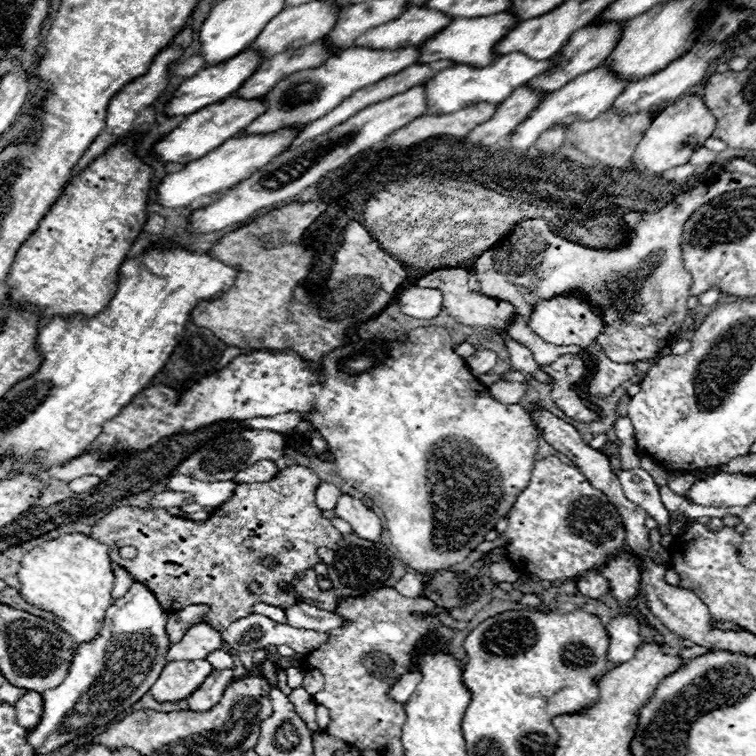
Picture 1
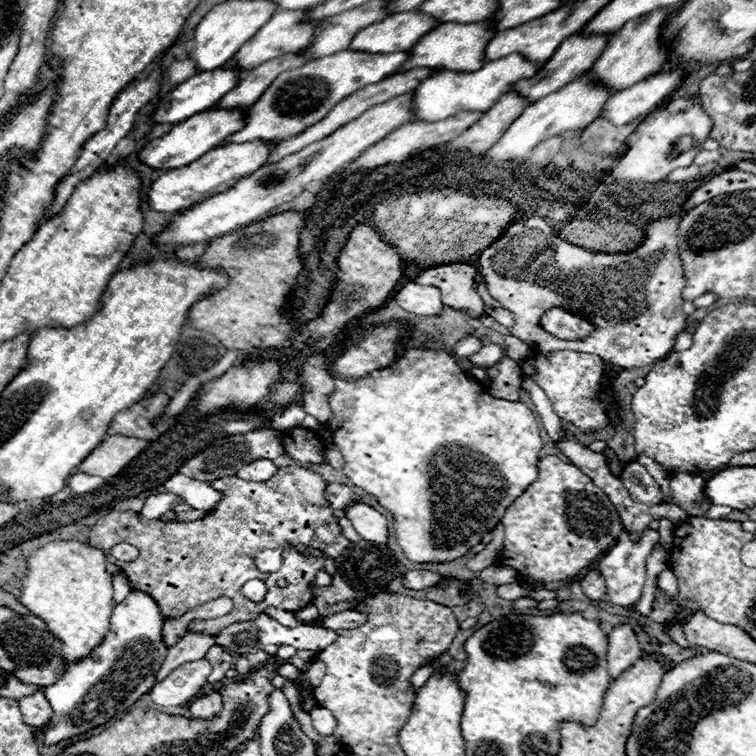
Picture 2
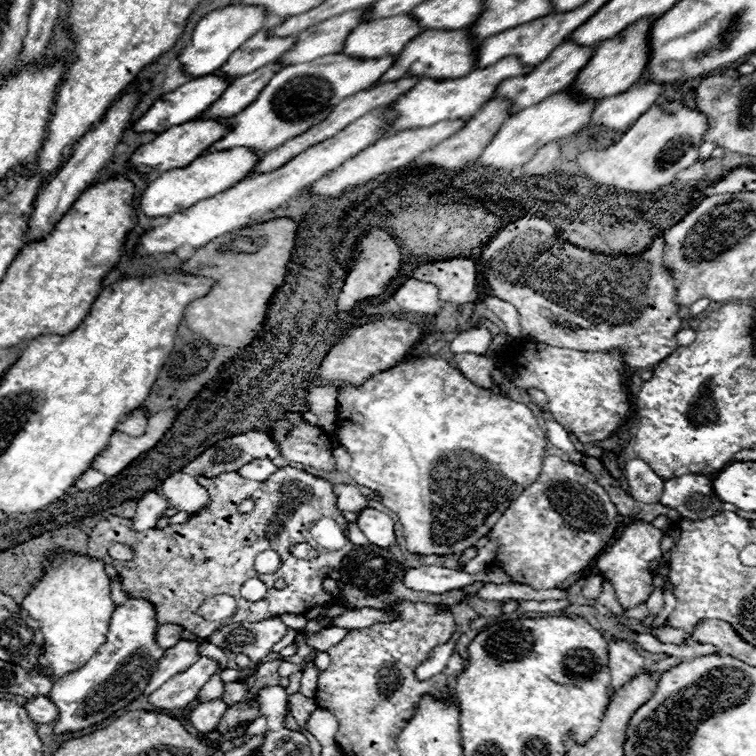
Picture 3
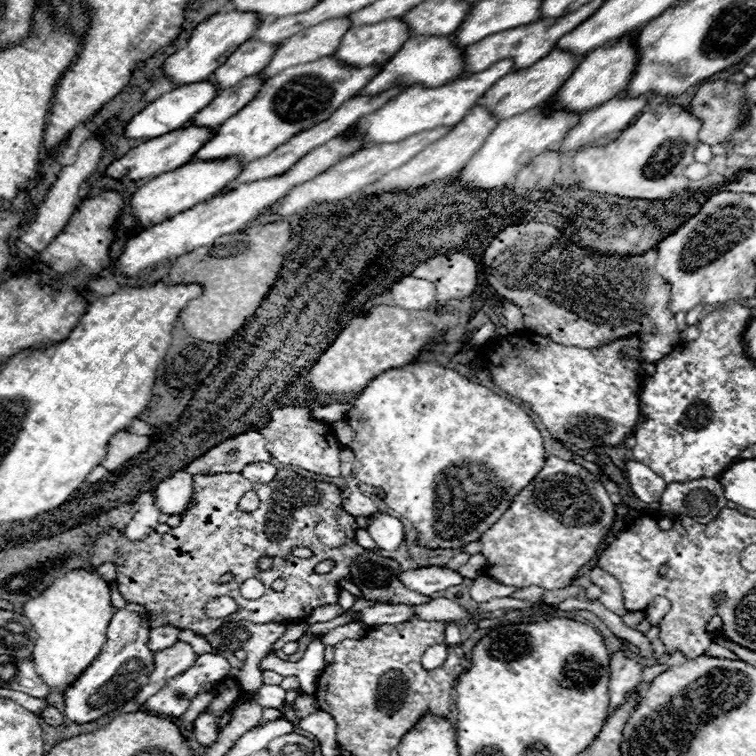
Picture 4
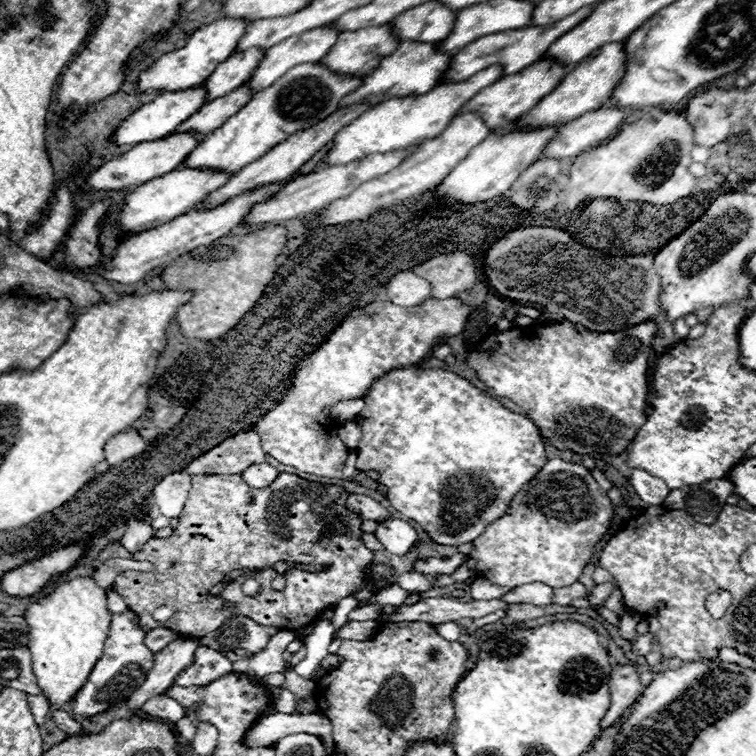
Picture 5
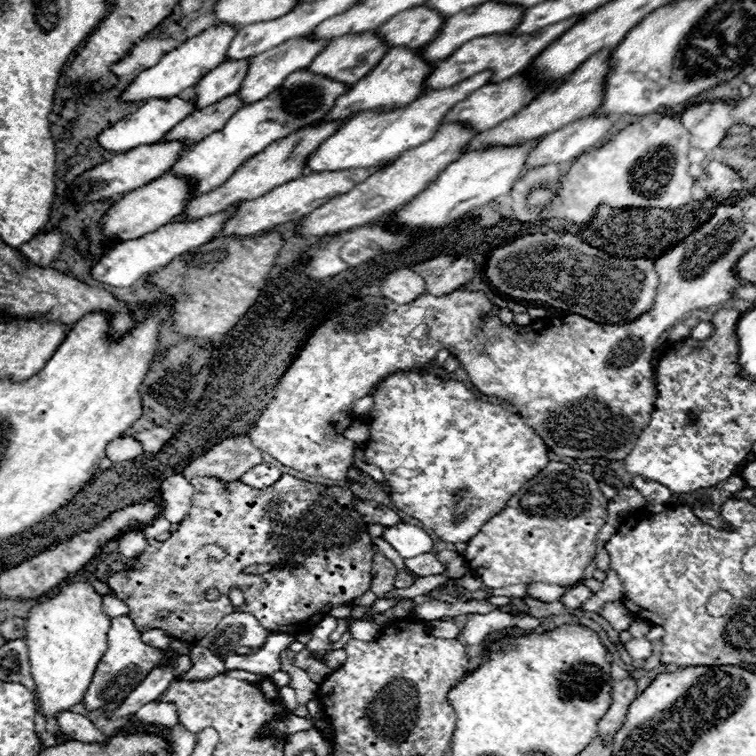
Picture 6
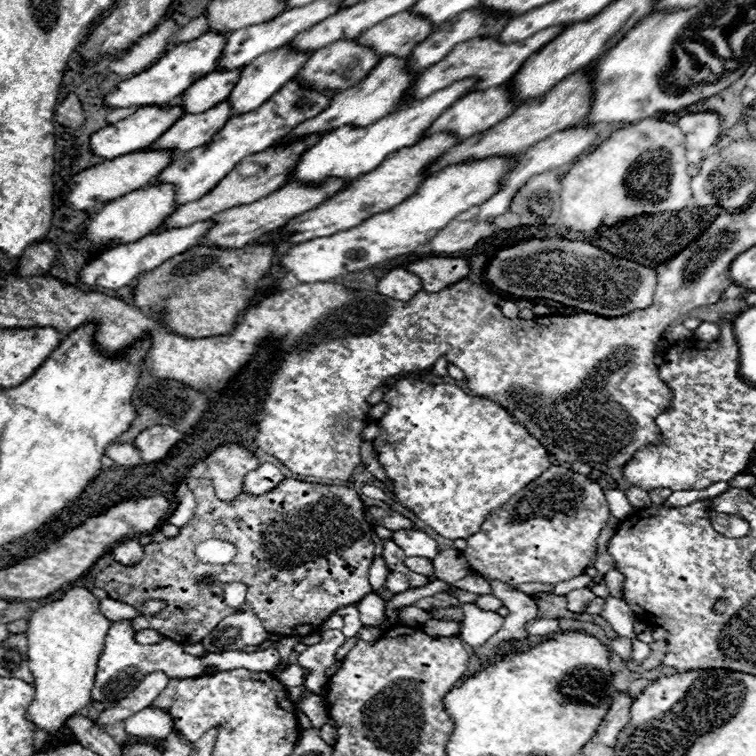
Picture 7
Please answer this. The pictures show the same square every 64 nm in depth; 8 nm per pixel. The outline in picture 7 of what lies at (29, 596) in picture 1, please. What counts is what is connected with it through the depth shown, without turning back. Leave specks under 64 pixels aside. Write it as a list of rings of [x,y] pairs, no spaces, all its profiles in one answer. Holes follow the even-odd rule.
[[[76,586],[60,600],[38,608],[28,622],[28,658],[36,694],[26,710],[26,718],[34,730],[42,730],[50,738],[66,728],[70,716],[92,704],[96,664],[104,648],[106,632],[112,626],[98,606],[100,602],[90,590]]]

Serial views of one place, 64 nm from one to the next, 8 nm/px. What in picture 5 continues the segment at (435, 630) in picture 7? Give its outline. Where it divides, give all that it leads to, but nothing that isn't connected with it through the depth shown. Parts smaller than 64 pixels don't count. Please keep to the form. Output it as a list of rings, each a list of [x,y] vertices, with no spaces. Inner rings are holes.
[[[446,622],[446,624],[438,624],[436,626],[438,634],[444,636],[446,640],[458,640],[460,638],[460,626],[456,622]]]

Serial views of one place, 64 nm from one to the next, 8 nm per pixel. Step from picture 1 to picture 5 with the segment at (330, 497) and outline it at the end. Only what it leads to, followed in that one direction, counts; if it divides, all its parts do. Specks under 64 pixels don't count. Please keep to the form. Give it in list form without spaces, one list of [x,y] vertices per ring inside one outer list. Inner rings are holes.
[[[348,494],[348,508],[364,520],[384,522],[384,520],[392,518],[392,514],[384,506],[380,506],[376,500],[362,496],[362,494]]]

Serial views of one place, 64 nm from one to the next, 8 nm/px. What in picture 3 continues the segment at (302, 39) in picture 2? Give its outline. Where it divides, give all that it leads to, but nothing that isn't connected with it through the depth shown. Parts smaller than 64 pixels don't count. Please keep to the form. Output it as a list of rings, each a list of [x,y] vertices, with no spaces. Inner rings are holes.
[[[260,30],[254,38],[250,38],[250,42],[244,42],[242,48],[230,56],[230,62],[226,62],[218,74],[228,80],[246,76],[266,66],[266,62],[278,60],[278,56],[294,46],[294,40],[296,38],[266,38],[266,30]]]

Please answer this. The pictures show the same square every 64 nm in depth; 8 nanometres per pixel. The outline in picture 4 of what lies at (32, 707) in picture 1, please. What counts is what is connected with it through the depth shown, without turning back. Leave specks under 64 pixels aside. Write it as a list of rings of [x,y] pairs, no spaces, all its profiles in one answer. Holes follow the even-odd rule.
[[[48,706],[48,710],[42,714],[42,718],[50,726],[62,726],[62,724],[66,724],[66,716],[58,708],[54,708],[54,706]]]

